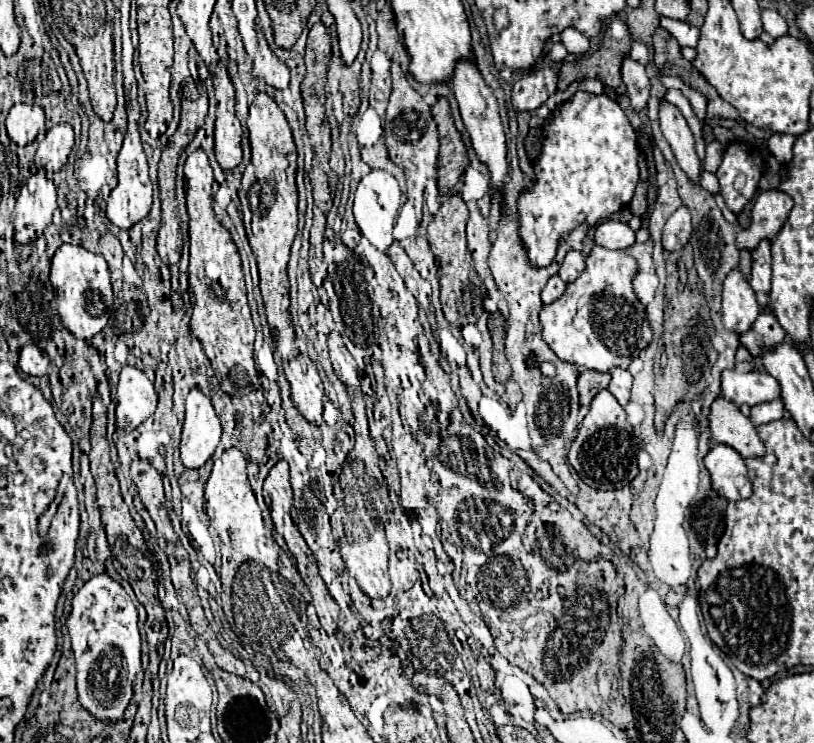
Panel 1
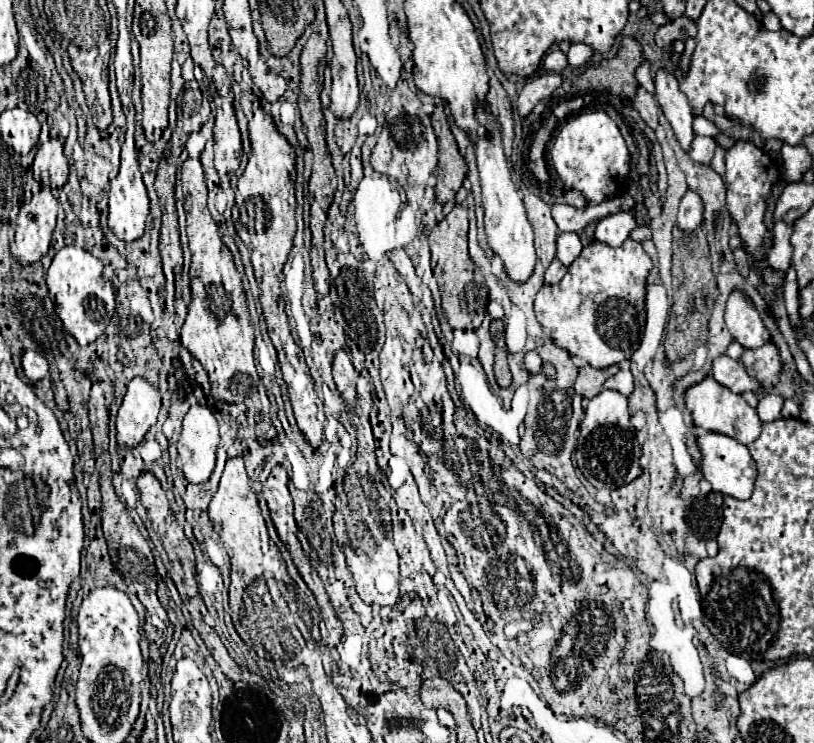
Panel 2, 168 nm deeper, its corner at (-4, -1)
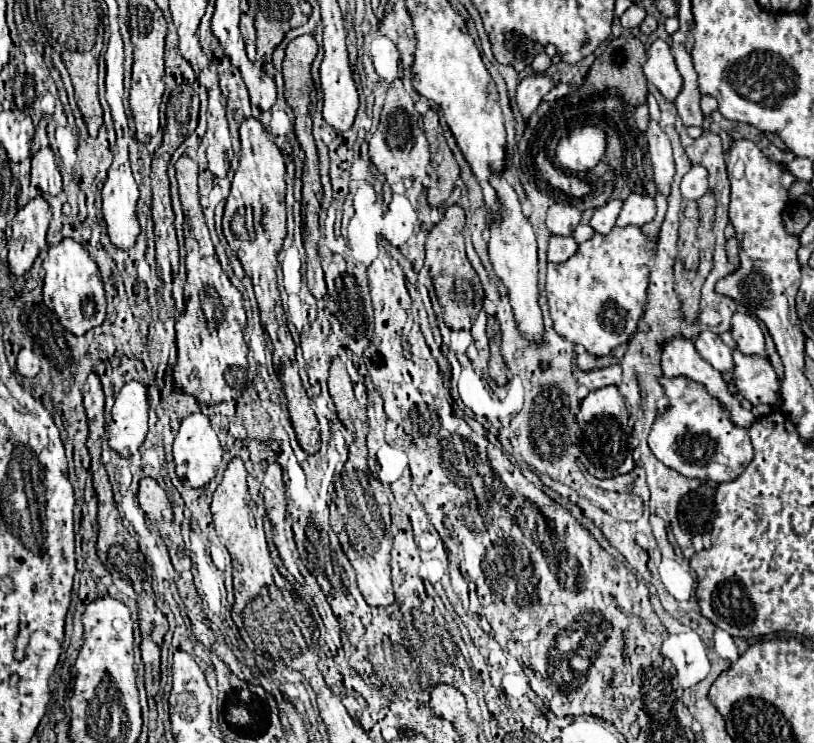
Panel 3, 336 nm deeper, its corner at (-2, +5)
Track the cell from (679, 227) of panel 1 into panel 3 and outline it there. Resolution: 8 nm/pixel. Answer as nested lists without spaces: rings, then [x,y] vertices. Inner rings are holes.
[[[693,166],[681,180],[681,196],[685,200],[699,200],[707,192],[707,170]]]

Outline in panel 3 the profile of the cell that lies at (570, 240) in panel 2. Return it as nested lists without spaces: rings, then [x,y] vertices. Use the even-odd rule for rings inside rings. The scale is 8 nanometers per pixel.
[[[553,204],[547,212],[547,228],[551,234],[559,236],[573,236],[575,228],[579,226],[581,212],[575,206]]]

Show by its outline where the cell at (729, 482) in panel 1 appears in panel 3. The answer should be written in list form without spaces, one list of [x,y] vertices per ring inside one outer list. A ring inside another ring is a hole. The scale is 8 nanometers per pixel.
[[[683,376],[661,378],[667,398],[671,400],[669,410],[659,416],[649,434],[651,452],[669,468],[677,470],[687,478],[699,478],[709,484],[731,482],[743,474],[747,462],[755,456],[749,434],[745,428],[731,424],[723,406],[707,394],[703,384],[691,382]]]

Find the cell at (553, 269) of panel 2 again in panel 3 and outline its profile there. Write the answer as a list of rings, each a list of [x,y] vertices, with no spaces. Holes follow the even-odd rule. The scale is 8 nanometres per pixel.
[[[551,236],[549,240],[549,250],[547,250],[547,262],[567,262],[577,250],[577,242],[573,238],[563,238],[563,236]]]

